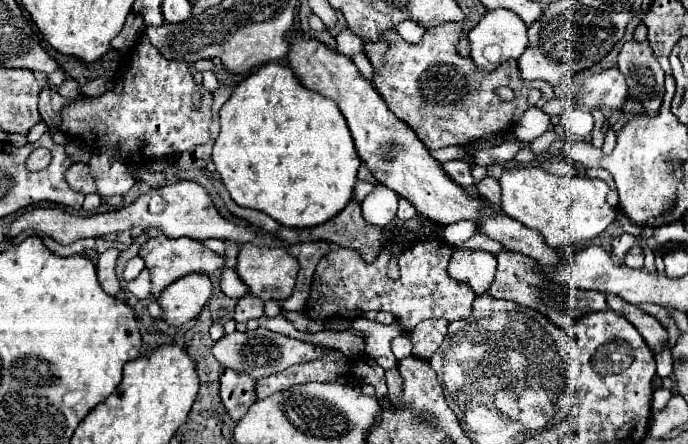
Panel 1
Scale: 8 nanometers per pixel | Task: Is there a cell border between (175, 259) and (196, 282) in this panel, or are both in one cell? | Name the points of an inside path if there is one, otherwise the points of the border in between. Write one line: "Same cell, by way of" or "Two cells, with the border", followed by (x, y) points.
Two cells, with the border (158, 300), (159, 295), (169, 285), (181, 279), (181, 277), (186, 277), (196, 272), (213, 277)

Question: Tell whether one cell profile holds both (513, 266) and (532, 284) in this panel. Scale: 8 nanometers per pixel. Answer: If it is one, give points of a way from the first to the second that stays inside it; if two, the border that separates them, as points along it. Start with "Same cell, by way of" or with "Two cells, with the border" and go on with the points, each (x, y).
Same cell, by way of (521, 272)

